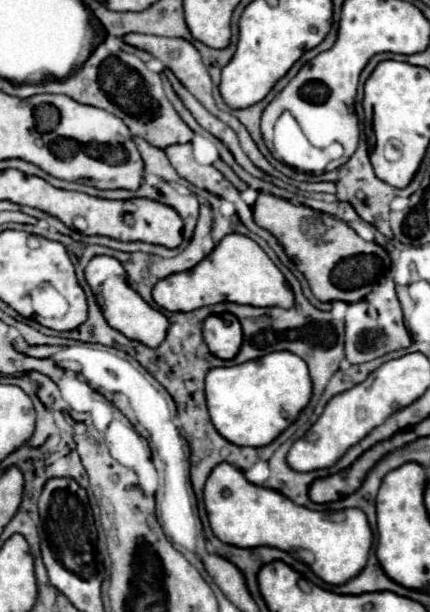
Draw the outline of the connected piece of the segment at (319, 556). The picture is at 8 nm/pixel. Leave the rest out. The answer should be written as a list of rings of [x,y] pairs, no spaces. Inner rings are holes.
[[[220,463],[206,481],[204,505],[208,511],[210,527],[214,535],[236,547],[276,547],[286,553],[298,555],[308,551],[314,555],[312,571],[330,585],[344,585],[356,577],[366,561],[372,547],[372,529],[360,509],[340,511],[312,511],[292,503],[278,491],[252,485],[246,481],[240,469],[230,463]]]

